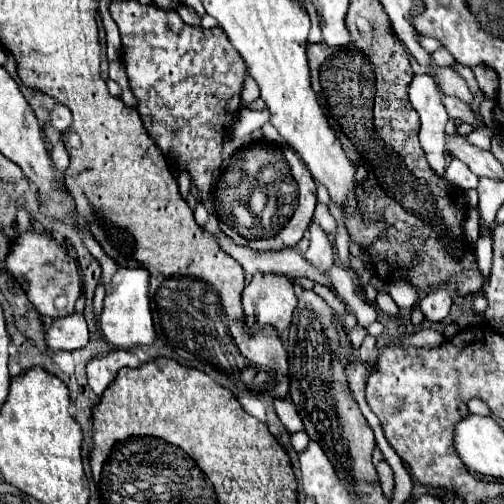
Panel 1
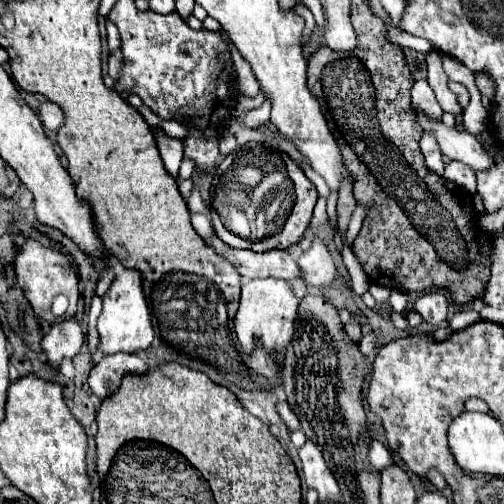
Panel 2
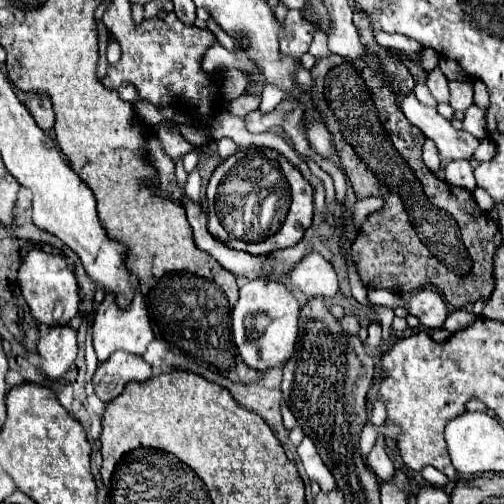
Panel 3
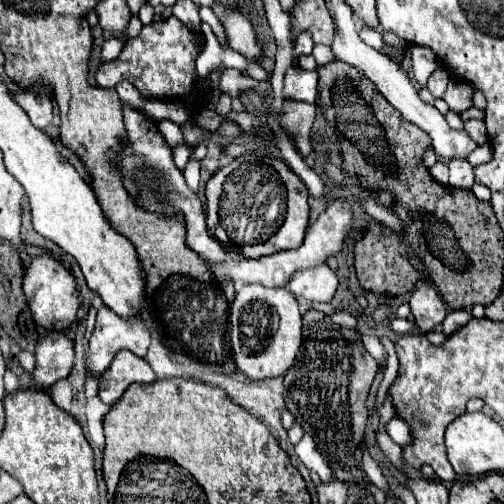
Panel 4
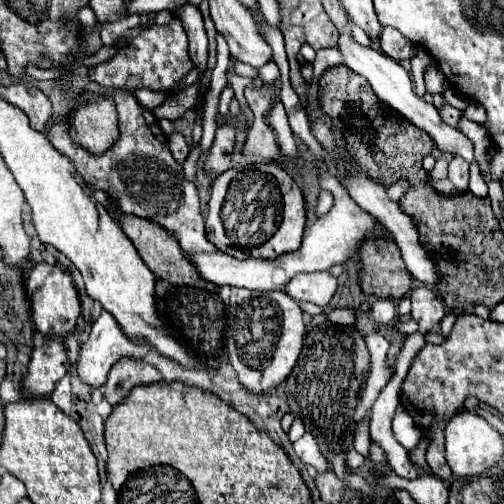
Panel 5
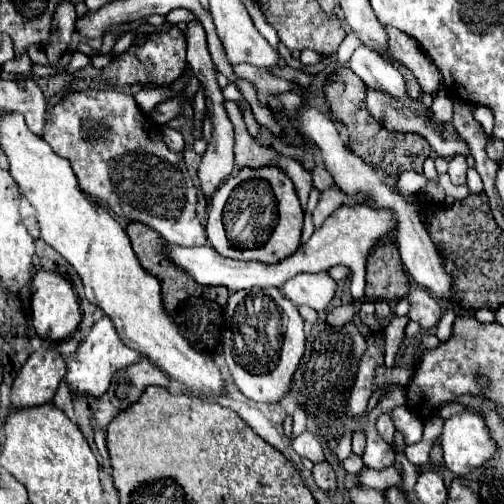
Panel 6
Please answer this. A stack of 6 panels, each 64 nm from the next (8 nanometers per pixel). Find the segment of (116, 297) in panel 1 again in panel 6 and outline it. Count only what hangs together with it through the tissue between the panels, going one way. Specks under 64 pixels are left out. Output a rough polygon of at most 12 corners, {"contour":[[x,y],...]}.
{"contour":[[108,316],[68,362],[66,386],[98,400],[114,372],[140,360]]}

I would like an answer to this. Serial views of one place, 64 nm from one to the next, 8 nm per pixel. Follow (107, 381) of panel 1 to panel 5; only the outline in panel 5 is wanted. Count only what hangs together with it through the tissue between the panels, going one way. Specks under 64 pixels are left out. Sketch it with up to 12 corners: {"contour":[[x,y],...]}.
{"contour":[[120,360],[104,386],[106,400],[124,402],[134,386],[162,382],[144,360]]}

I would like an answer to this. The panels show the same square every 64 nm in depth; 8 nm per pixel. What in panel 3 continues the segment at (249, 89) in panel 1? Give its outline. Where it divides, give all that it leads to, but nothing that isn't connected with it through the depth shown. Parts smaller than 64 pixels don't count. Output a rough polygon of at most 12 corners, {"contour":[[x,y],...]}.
{"contour":[[208,20],[210,32],[224,48],[238,50],[230,38],[214,20]]}

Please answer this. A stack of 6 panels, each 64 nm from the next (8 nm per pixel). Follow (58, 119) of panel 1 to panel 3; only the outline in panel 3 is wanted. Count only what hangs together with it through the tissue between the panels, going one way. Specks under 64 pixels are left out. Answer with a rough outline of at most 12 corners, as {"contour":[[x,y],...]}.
{"contour":[[48,96],[24,102],[42,130],[52,130],[56,116]]}

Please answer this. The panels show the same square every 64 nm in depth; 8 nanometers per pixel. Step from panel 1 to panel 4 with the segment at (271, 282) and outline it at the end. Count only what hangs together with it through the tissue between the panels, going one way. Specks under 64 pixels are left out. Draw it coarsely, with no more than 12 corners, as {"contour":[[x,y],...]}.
{"contour":[[236,286],[230,344],[248,380],[284,376],[302,344],[286,288]]}

